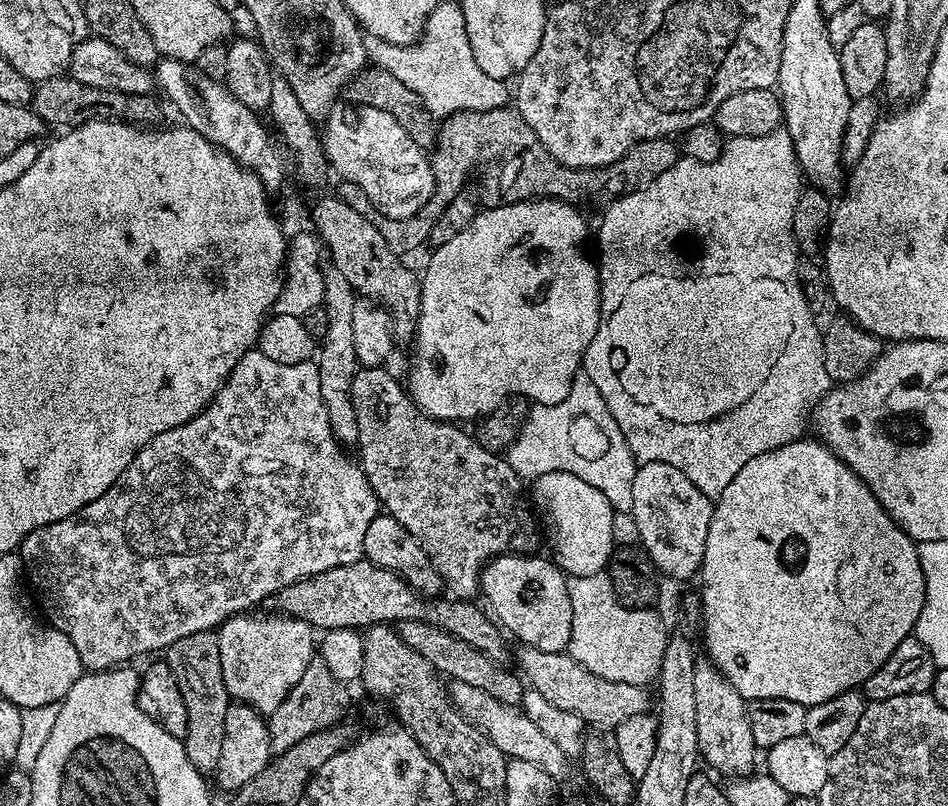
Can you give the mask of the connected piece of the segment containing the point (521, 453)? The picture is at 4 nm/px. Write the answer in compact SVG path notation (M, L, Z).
M578 378L572 384L570 394L562 398L562 402L557 404L533 403L528 409L528 417L514 441L506 453L506 459L510 467L523 478L531 482L542 474L551 472L569 472L582 482L590 482L602 494L606 494L606 502L610 502L612 511L617 514L631 513L634 502L634 474L636 473L638 462L632 457L630 446L618 426L618 422L610 414L602 394L598 394L598 386L586 378Z

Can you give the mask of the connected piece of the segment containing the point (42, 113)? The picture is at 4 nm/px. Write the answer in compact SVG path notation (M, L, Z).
M61 74L50 79L39 81L33 89L31 107L45 122L45 125L76 127L88 120L112 119L138 126L152 126L159 123L162 108L154 98L155 95L130 95L121 91L101 90L98 87L86 86L71 76Z

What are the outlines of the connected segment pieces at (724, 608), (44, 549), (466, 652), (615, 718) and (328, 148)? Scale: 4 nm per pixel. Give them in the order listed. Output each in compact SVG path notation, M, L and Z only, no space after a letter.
M801 438L794 442L790 442L786 446L778 446L766 454L758 454L758 458L750 458L750 462L746 462L746 466L742 466L742 470L738 470L738 474L734 474L734 482L730 482L730 486L726 486L726 490L722 490L722 494L712 505L710 530L706 534L706 554L702 558L702 566L698 573L698 581L700 580L698 600L702 605L702 612L704 608L704 648L708 651L705 652L707 659L711 660L712 663L715 664L716 669L732 683L734 690L738 690L738 694L745 702L755 702L758 700L789 700L790 702L798 702L805 706L811 706L818 702L830 702L830 698L834 698L838 694L859 689L866 682L866 678L870 678L870 674L874 674L874 670L878 670L882 666L882 662L886 662L886 658L890 658L890 654L894 654L898 642L907 640L913 635L916 623L918 622L918 614L922 614L926 586L924 585L924 575L920 569L917 541L908 537L907 534L888 517L886 510L878 502L878 498L874 498L874 494L862 482L862 478L858 478L858 474L854 474L854 470L850 470L850 466L846 466L842 463L825 444L820 443L819 439L808 439L809 438Z
M259 350L248 351L240 360L237 360L234 370L228 375L228 379L224 381L223 386L216 392L216 397L197 416L190 418L190 422L186 422L174 430L166 430L166 434L158 434L158 438L150 441L137 454L134 462L130 462L130 466L126 466L126 470L122 470L122 474L114 482L114 486L110 486L110 490L106 490L106 494L102 494L102 498L94 498L94 502L90 502L85 508L81 508L80 511L74 513L70 518L59 520L58 522L50 522L46 526L34 530L20 543L18 555L24 562L27 583L29 585L32 583L36 587L36 596L40 599L41 609L39 608L39 611L42 613L43 619L51 627L68 633L70 642L74 642L74 650L78 650L78 658L85 670L88 672L102 672L109 668L127 665L129 662L132 662L128 660L142 655L143 652L156 652L159 648L160 651L167 650L174 642L178 642L178 638L186 638L186 634L198 634L199 632L210 632L219 629L220 625L225 620L229 620L231 616L244 614L249 610L255 609L252 608L255 604L262 603L267 596L268 599L275 597L276 593L281 592L283 588L290 586L296 580L313 576L322 570L330 570L334 566L346 566L350 562L361 559L364 556L366 526L370 526L370 522L374 522L374 518L381 511L382 505L377 500L370 482L365 478L363 468L360 467L359 463L353 457L351 460L343 451L345 449L333 434L331 424L328 421L327 408L323 404L322 391L319 385L319 370L317 365L307 360L303 360L297 364L283 364L282 362L274 362L272 359L266 358L266 354L262 354Z
M416 619L401 621L397 625L396 634L402 638L409 651L418 653L425 663L439 675L447 679L469 683L470 686L486 691L486 694L490 694L492 698L497 698L504 704L514 706L523 701L526 690L521 677L515 671L512 673L506 670L505 665L474 650L469 643L463 642L456 635L450 635L441 628Z
M520 644L515 649L515 667L519 675L526 681L528 688L538 690L546 702L554 702L558 710L566 710L570 714L578 714L578 718L585 724L596 730L614 730L626 718L634 714L648 712L647 687L639 684L627 684L626 682L610 682L601 676L595 676L586 666L582 666L567 651L547 652L538 650L529 644Z
M333 107L323 121L324 156L331 171L336 171L341 181L358 186L372 205L390 218L410 218L418 214L432 197L436 185L432 161L425 149L419 148L414 138L410 138L386 110L340 107Z

